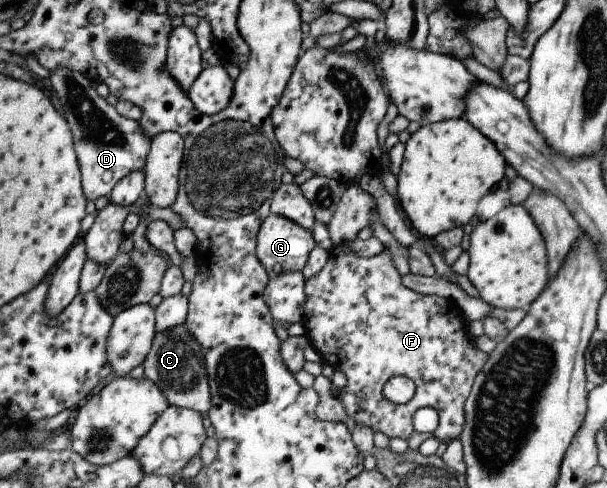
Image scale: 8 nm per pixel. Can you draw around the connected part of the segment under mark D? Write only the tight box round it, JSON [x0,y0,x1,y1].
[49,68,152,201]

